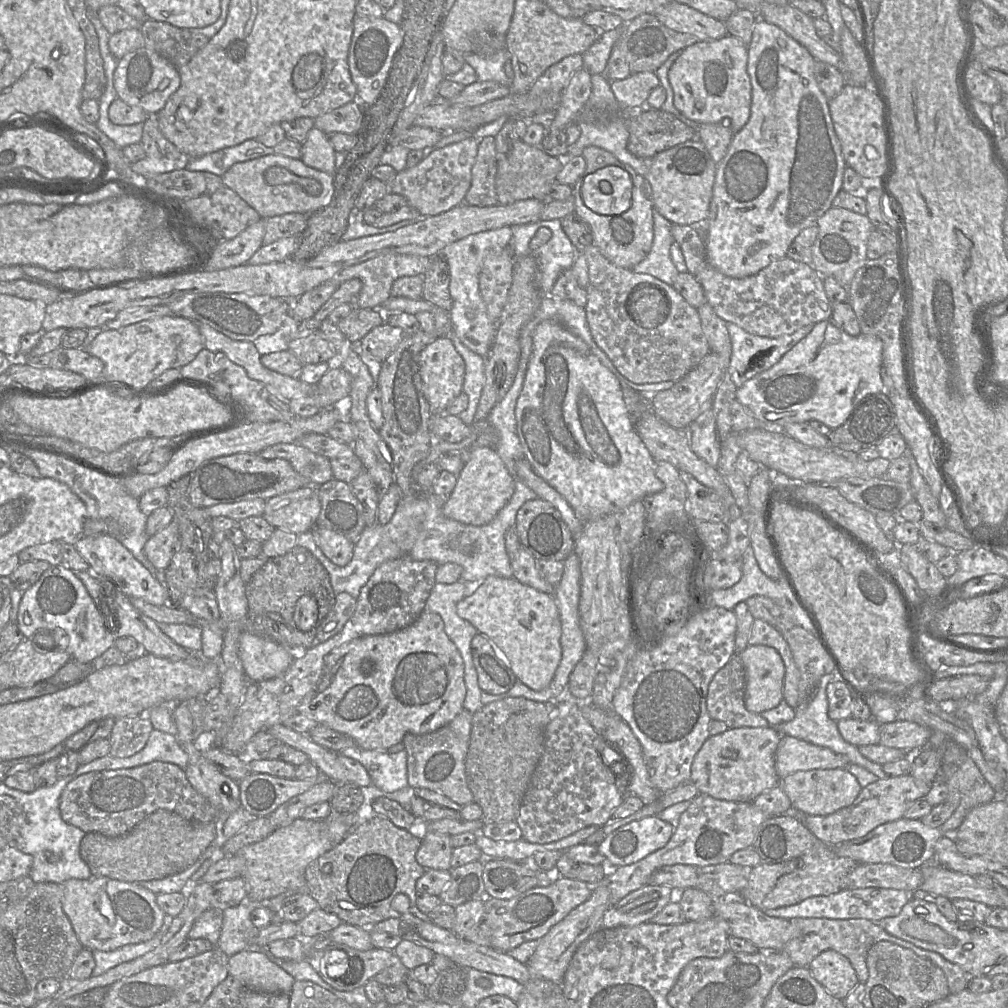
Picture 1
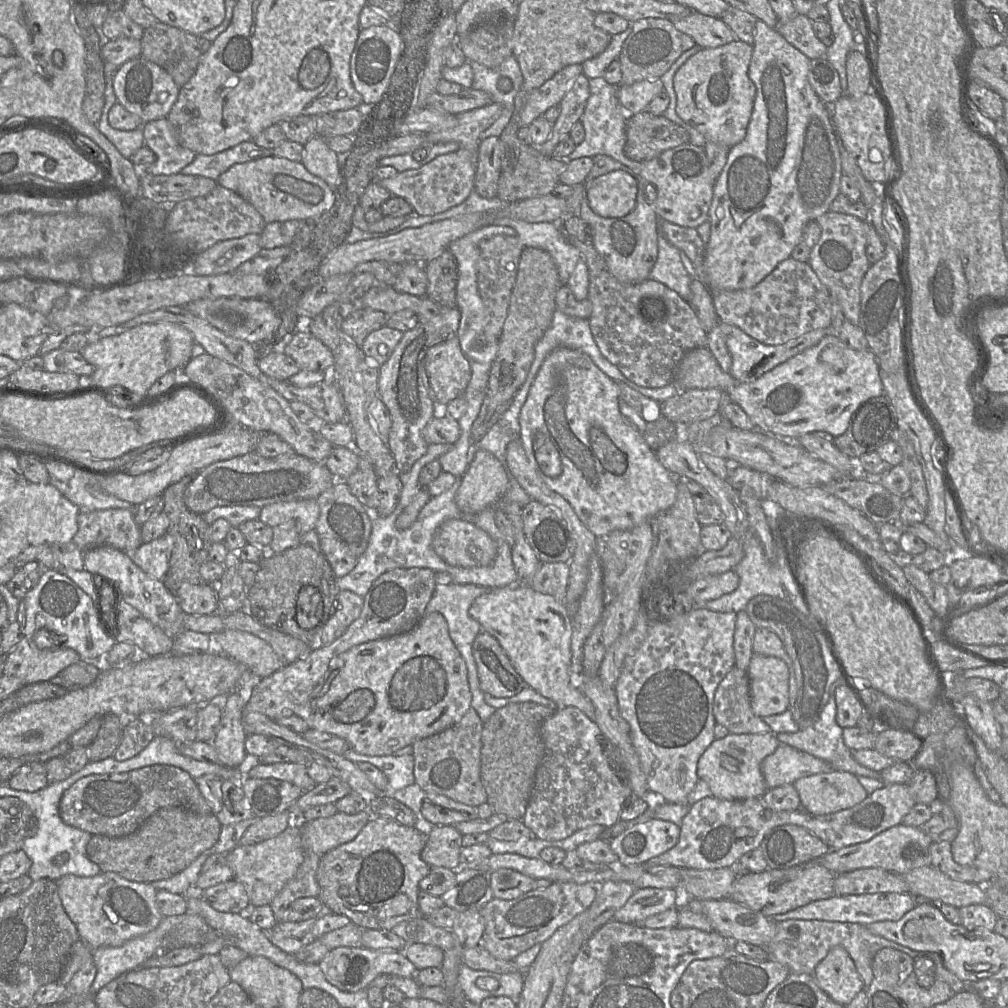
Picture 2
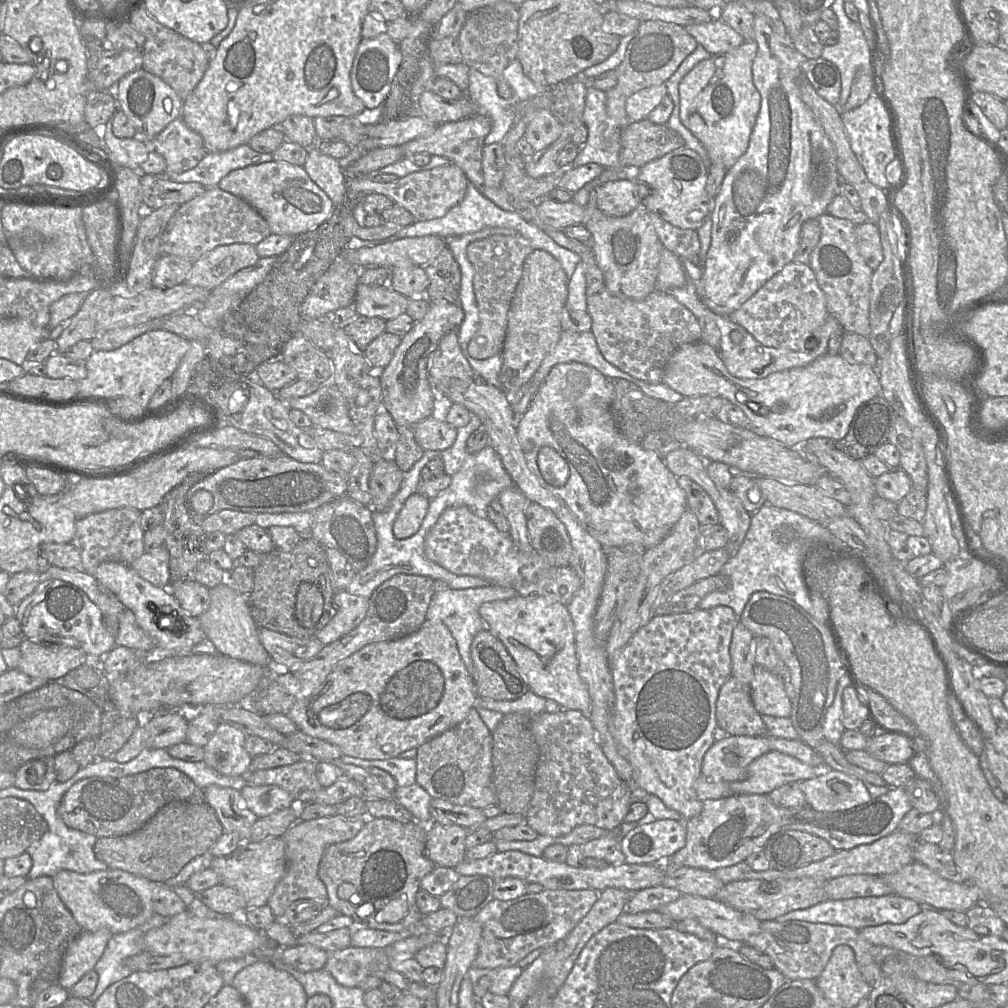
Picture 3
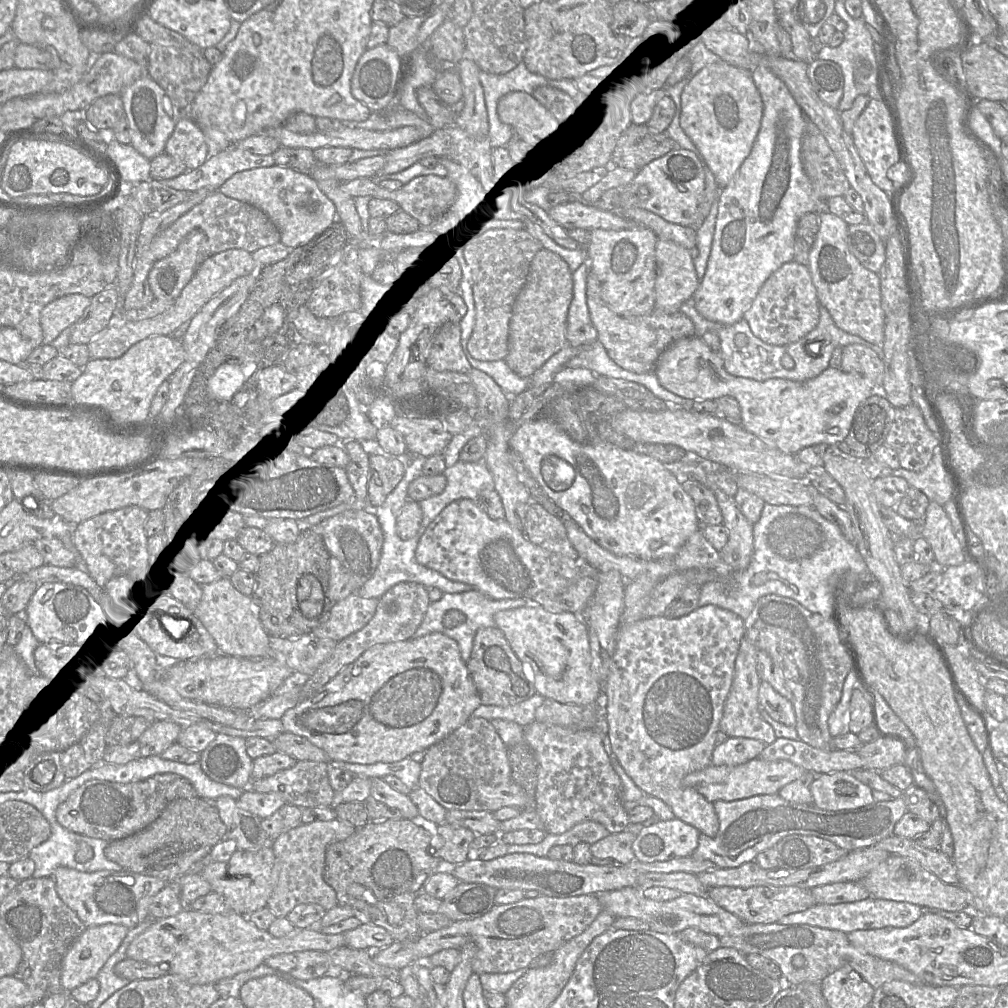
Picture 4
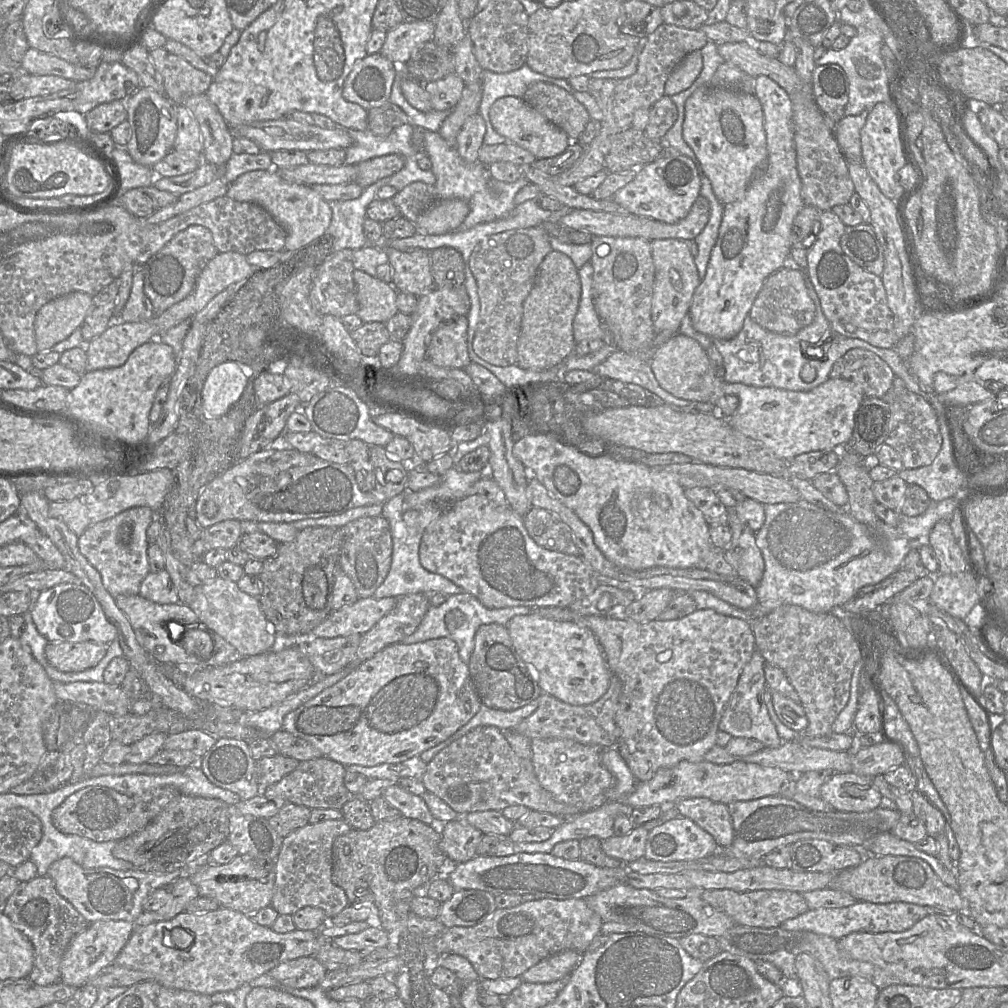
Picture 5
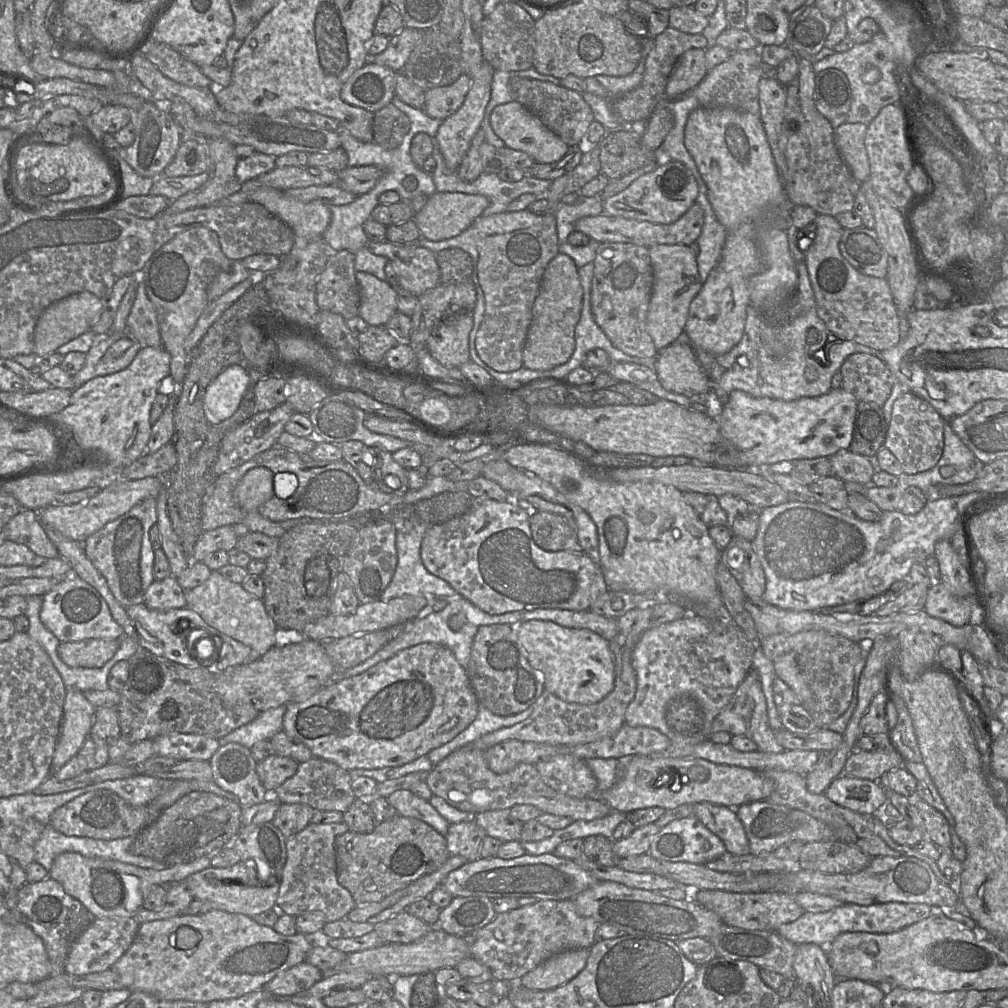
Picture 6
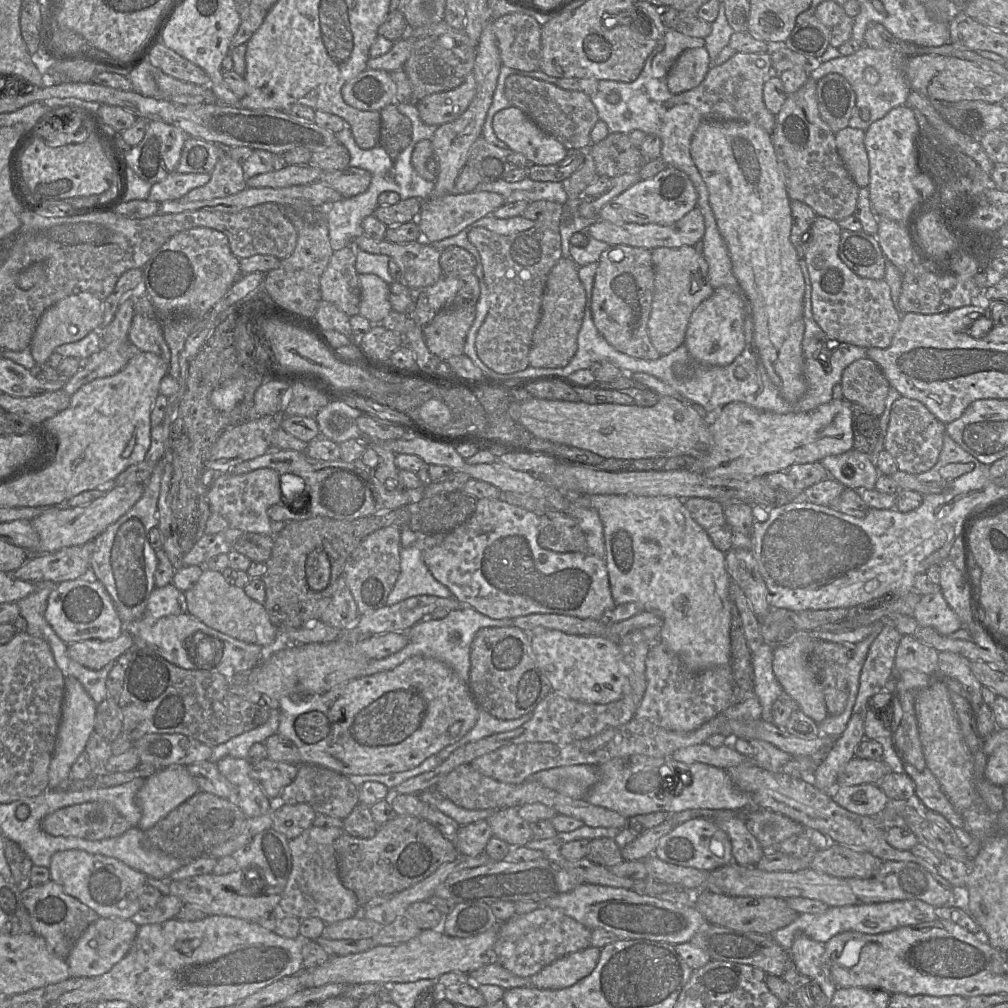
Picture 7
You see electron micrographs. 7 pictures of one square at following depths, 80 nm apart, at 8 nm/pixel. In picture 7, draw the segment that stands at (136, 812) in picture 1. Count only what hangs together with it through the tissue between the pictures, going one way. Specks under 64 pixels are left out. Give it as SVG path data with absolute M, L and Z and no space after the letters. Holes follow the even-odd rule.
M92 801L48 814L41 821L41 828L52 836L103 840L120 836L132 826L111 804Z

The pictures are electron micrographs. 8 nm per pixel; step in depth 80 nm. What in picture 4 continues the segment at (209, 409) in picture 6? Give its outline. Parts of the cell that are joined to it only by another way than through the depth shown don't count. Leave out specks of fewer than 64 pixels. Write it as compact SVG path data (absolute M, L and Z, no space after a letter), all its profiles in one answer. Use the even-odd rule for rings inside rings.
M226 361L219 365L208 377L206 390L208 396L217 402L229 402L237 392L246 390L246 378L241 370L241 364L237 361Z

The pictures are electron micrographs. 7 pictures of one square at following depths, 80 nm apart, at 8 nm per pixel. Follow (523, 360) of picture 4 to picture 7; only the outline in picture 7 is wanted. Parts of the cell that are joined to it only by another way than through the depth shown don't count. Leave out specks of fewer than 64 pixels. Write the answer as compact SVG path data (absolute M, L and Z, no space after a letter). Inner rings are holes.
M562 257L550 271L542 301L542 316L535 329L529 352L529 365L535 368L561 368L572 360L578 349L578 333L586 306L585 289L578 276L578 265Z

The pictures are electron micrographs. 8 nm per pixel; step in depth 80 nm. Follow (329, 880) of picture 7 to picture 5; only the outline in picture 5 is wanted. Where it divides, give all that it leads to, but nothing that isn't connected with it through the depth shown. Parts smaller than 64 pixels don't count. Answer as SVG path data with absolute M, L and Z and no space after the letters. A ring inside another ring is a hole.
M341 819L324 820L296 829L283 838L275 861L275 885L271 907L277 913L293 915L298 910L311 906L321 908L327 918L333 918L349 904L345 891L333 883L333 842L352 828Z

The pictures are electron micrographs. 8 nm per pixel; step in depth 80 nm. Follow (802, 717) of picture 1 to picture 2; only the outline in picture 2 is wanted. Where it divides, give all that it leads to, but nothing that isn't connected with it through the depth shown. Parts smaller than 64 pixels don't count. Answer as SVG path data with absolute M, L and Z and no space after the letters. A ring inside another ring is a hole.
M840 677L836 680L830 688L830 697L823 708L818 720L810 727L805 729L800 729L794 733L778 733L776 734L779 742L781 744L787 744L804 752L807 752L817 758L827 761L832 765L835 770L846 771L852 773L856 776L866 776L875 779L881 779L881 773L871 770L861 764L859 764L852 755L852 750L850 750L844 743L841 728L836 722L837 707L835 703L835 690L837 687L846 685L847 680Z

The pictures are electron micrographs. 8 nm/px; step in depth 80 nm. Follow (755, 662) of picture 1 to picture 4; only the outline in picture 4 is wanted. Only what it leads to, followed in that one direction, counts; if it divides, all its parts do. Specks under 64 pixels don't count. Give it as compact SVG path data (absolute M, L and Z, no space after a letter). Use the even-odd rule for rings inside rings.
M762 681L759 687L759 706L774 720L795 727L796 716L792 702L765 681Z

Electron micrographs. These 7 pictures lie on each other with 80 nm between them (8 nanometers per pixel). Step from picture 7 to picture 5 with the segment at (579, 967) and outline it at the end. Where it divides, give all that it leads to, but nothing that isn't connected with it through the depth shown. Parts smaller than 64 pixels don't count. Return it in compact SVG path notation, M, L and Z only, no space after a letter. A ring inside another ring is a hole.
M565 950L553 954L529 968L521 975L522 982L551 983L572 974L581 960L582 954L575 950Z

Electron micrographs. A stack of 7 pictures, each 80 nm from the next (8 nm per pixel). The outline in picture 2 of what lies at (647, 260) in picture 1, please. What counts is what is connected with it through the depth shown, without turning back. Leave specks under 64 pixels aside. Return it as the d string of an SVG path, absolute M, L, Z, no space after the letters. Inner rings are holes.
M663 234L658 236L658 256L650 271L649 278L661 282L674 290L684 300L689 300L692 277L685 269L680 250L670 243Z

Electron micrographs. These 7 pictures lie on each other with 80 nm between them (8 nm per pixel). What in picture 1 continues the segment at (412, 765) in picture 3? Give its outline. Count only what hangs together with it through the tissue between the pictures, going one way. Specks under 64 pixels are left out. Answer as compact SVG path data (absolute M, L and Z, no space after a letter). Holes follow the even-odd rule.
M346 748L341 754L360 762L369 772L372 784L382 793L390 794L408 787L407 752L397 753Z

